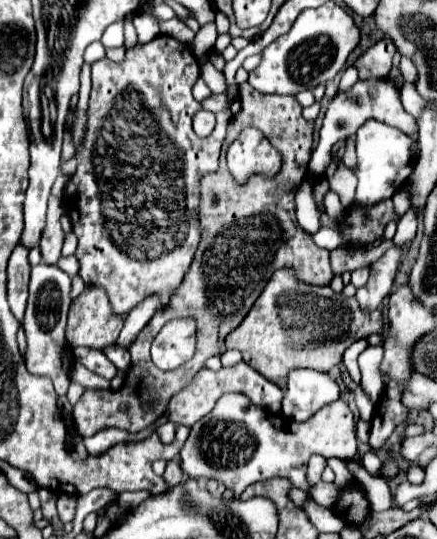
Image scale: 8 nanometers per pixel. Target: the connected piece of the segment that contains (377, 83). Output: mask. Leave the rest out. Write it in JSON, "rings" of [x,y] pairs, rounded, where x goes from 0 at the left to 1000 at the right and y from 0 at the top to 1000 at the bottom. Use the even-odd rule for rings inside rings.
{"rings":[[[849,143],[840,150],[822,147],[799,169],[771,169],[767,184],[757,187],[748,210],[744,210],[744,221],[739,221],[739,236],[735,236],[735,254],[730,254],[730,269],[707,299],[707,317],[716,325],[739,325],[744,321],[744,310],[753,306],[757,299],[757,273],[785,258],[794,258],[799,250],[808,250],[840,221],[858,221],[858,224],[872,224],[881,232],[895,232],[913,243],[922,243],[927,250],[936,254],[950,254],[954,258],[954,247],[959,247],[959,236],[954,236],[954,224],[950,217],[941,217],[922,195],[918,195],[918,180],[913,180],[913,165],[904,161],[904,154],[890,147],[890,143],[876,143],[876,147],[863,147],[863,143]]]}

